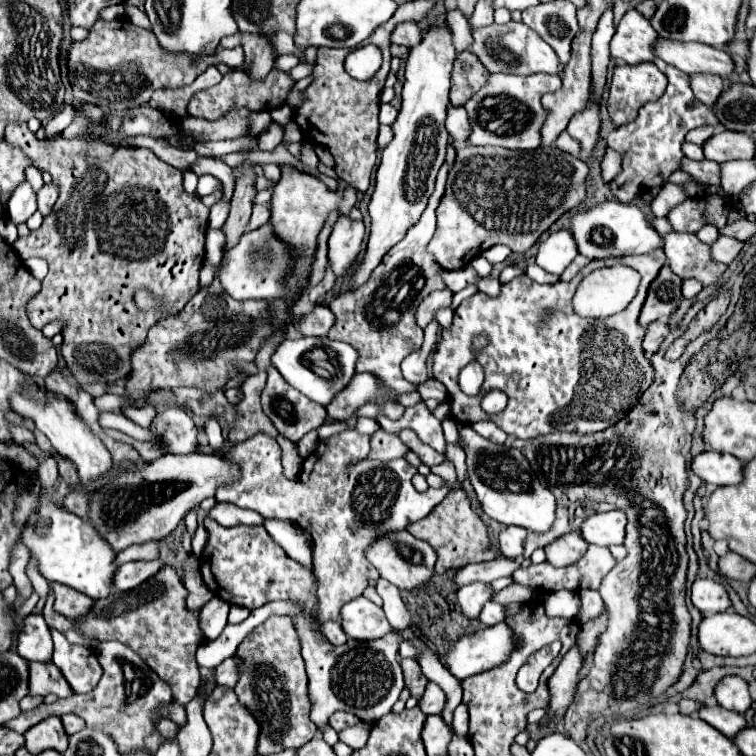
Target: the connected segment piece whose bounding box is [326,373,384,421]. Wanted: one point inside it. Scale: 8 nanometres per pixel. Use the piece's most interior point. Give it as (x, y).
(364, 388)

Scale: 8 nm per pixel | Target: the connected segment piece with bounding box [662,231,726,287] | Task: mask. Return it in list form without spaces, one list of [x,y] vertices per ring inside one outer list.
[[[672,231],[662,235],[662,239],[668,265],[678,277],[694,277],[706,287],[710,283],[716,283],[716,279],[726,271],[726,265],[710,261],[708,245],[698,241],[694,233]]]

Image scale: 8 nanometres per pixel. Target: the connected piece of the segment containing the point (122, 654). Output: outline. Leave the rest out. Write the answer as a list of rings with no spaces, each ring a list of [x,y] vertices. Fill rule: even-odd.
[[[104,641],[98,645],[96,649],[98,653],[98,661],[102,665],[102,679],[100,683],[84,695],[72,695],[66,699],[58,699],[52,705],[42,703],[36,709],[30,711],[22,711],[16,719],[12,719],[12,723],[4,723],[2,727],[16,731],[16,733],[24,733],[28,727],[40,723],[46,717],[52,715],[64,715],[64,713],[74,713],[78,717],[82,717],[88,725],[102,729],[104,733],[112,735],[112,739],[118,743],[118,751],[126,753],[130,749],[146,749],[150,753],[154,753],[160,743],[162,743],[162,735],[154,729],[154,719],[158,719],[158,705],[160,703],[168,703],[172,701],[172,691],[168,687],[168,683],[164,683],[146,663],[144,659],[140,659],[140,655],[136,655],[130,647],[126,647],[120,641]]]

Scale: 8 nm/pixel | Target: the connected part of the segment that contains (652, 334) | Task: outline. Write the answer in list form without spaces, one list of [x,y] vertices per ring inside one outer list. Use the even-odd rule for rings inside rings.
[[[662,321],[650,323],[650,325],[646,327],[646,335],[644,335],[644,341],[642,341],[644,351],[646,351],[646,353],[650,353],[650,355],[652,355],[652,353],[656,353],[656,351],[658,351],[658,347],[660,347],[660,343],[664,341],[666,333],[668,333],[666,323],[662,323]]]

